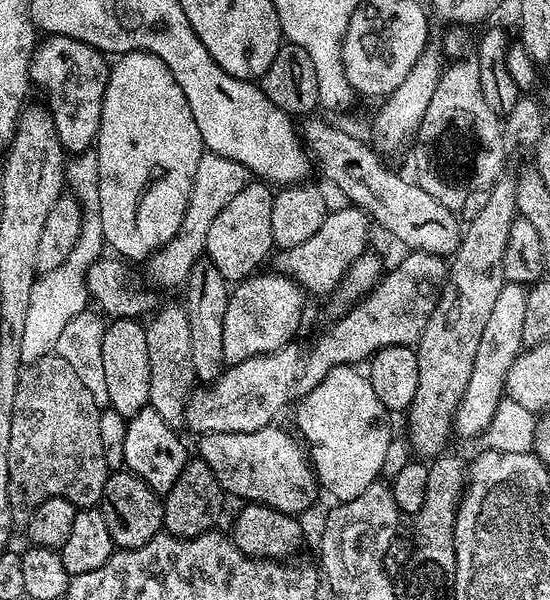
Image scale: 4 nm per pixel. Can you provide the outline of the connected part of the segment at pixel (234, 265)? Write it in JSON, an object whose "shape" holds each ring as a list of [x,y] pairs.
{"shape":[[[268,183],[245,184],[243,190],[239,190],[239,194],[235,194],[227,206],[219,210],[205,232],[204,255],[219,266],[219,274],[223,274],[225,281],[240,282],[254,275],[265,259],[265,263],[270,259],[275,248],[271,234],[271,202],[274,195],[274,189]]]}

